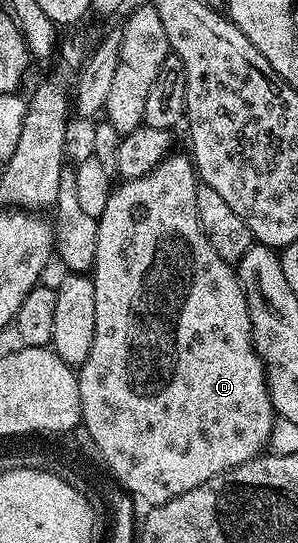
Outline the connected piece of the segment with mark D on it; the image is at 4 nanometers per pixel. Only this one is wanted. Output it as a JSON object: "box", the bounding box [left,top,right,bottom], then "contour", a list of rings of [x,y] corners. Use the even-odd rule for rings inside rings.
{"box":[77,154,277,505],"contour":[[[168,154],[152,171],[145,173],[145,177],[123,179],[119,183],[120,187],[118,184],[111,192],[105,213],[101,213],[97,221],[95,263],[89,272],[97,301],[93,349],[89,349],[89,357],[77,371],[83,414],[81,427],[88,431],[120,486],[136,500],[144,499],[147,505],[164,503],[181,493],[189,493],[189,489],[197,489],[197,485],[208,483],[229,469],[258,459],[271,442],[271,430],[277,418],[267,392],[267,368],[263,366],[251,340],[249,305],[241,289],[241,281],[236,268],[217,257],[217,249],[209,245],[209,237],[205,237],[201,229],[201,217],[197,217],[197,189],[200,184],[197,182],[194,162],[186,154],[183,155]]]}

